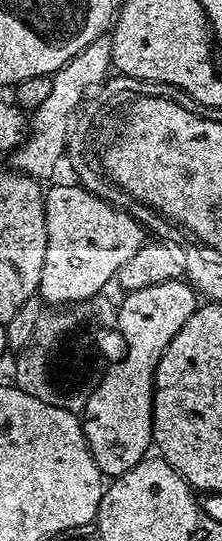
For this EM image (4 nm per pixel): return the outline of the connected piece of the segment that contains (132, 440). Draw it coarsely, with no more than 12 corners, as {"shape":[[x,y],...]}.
{"shape":[[178,279],[129,291],[116,313],[124,356],[82,412],[101,475],[153,446],[158,361],[195,313]]}

